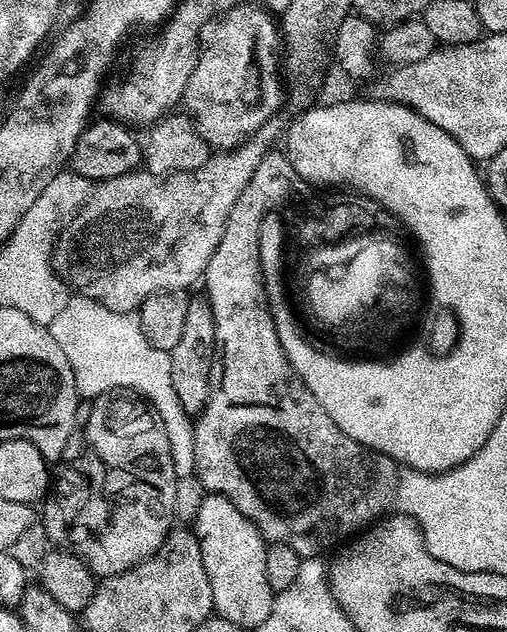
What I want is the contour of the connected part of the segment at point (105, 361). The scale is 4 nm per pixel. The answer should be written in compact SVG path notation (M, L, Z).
M79 295L69 296L66 307L54 315L50 326L54 343L62 347L70 371L74 371L74 383L81 398L95 399L102 393L131 391L139 395L155 409L166 427L166 439L170 439L170 455L174 459L177 482L195 474L193 418L178 403L174 391L174 379L170 379L172 354L154 347L142 335L139 312L119 313L102 307L97 301Z

